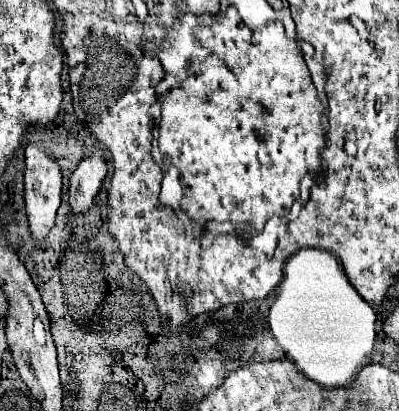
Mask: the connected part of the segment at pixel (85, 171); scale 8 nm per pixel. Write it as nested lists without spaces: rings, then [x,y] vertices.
[[[94,155],[84,159],[74,173],[70,175],[70,189],[68,189],[68,203],[74,215],[84,213],[92,207],[92,201],[106,177],[106,161],[102,155]]]

